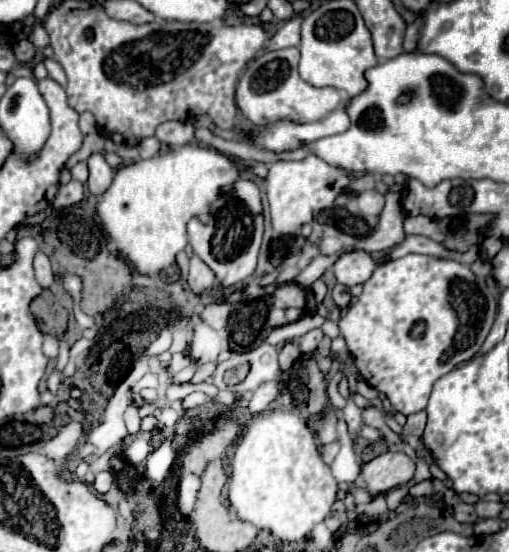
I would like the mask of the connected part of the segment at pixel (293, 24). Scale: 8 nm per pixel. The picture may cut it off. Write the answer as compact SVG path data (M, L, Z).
M291 17L267 43L265 51L277 51L277 49L285 49L285 47L297 47L299 45L299 27L303 23L303 17Z

